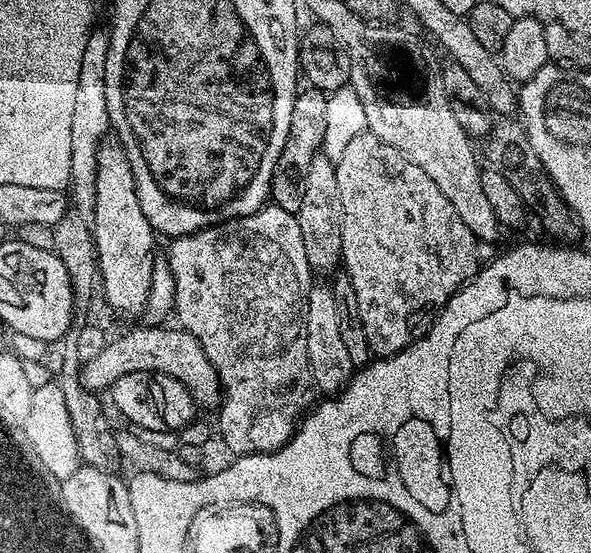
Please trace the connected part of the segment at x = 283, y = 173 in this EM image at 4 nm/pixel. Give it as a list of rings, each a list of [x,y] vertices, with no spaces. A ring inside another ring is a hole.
[[[309,87],[308,92],[297,91],[294,102],[294,114],[290,122],[290,132],[286,134],[286,144],[278,154],[278,162],[272,175],[271,203],[277,204],[282,210],[295,214],[302,206],[302,194],[306,194],[304,179],[306,170],[310,170],[310,162],[321,151],[326,134],[326,104],[328,97],[317,88]]]

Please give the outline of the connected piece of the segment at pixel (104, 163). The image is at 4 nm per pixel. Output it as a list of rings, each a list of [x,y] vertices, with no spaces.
[[[105,138],[97,150],[97,194],[94,220],[90,225],[96,241],[96,263],[100,270],[100,282],[105,300],[113,313],[136,316],[148,306],[152,281],[152,239],[154,233],[142,206],[138,206],[138,194],[126,150],[115,138]]]

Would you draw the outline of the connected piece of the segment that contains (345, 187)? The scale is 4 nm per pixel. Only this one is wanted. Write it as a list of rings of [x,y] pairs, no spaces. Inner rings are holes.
[[[365,130],[352,138],[350,144],[346,146],[346,150],[343,151],[342,158],[338,158],[335,162],[335,166],[338,174],[338,198],[342,202],[342,214],[344,215],[342,254],[340,255],[342,268],[351,278],[354,286],[354,298],[358,302],[358,318],[362,318],[362,330],[366,330],[369,353],[376,358],[393,356],[401,352],[403,348],[409,348],[413,340],[423,336],[432,321],[436,319],[436,313],[444,307],[445,302],[476,275],[478,241],[476,235],[466,226],[466,222],[462,222],[462,218],[458,218],[458,214],[454,210],[454,206],[450,206],[446,194],[442,194],[442,190],[438,190],[438,186],[434,186],[434,182],[430,182],[430,178],[426,178],[426,174],[422,174],[422,170],[418,170],[418,166],[414,166],[414,162],[410,162],[402,153],[394,150],[394,146],[386,146],[386,142],[379,140],[372,132]]]

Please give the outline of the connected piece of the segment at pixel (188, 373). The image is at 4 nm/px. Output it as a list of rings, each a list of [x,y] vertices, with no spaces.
[[[148,326],[152,328],[132,328],[121,336],[112,336],[101,354],[83,363],[83,381],[89,391],[104,394],[123,376],[135,372],[163,374],[182,382],[191,394],[192,401],[201,409],[215,409],[222,399],[220,379],[212,363],[206,358],[202,346],[189,332],[179,326]]]

